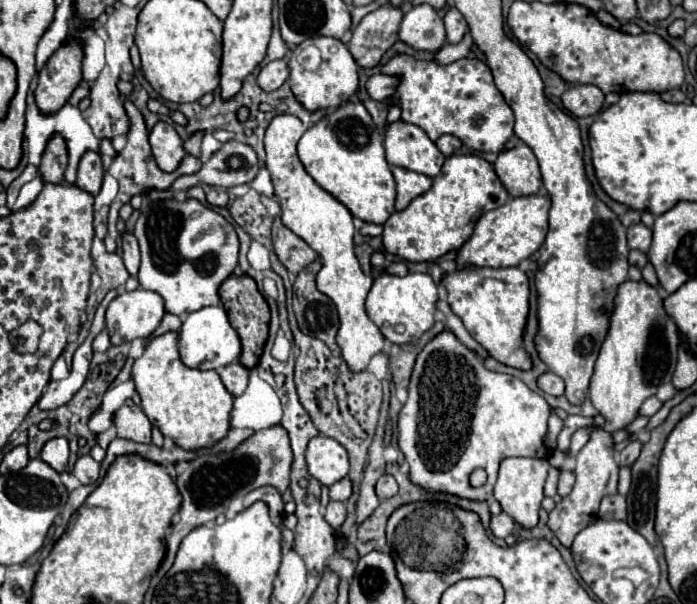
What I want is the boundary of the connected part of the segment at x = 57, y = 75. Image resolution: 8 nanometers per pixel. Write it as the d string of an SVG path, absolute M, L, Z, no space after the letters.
M72 38L64 42L46 62L46 66L38 72L38 88L36 88L36 104L46 114L60 110L74 88L82 82L82 58L84 44L80 38Z

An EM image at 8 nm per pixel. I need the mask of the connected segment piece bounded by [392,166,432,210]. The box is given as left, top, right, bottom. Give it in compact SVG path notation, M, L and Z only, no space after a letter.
M394 166L392 168L394 180L398 184L398 196L396 196L396 210L404 210L416 196L424 194L432 186L432 178L426 174L418 174L412 170L404 170Z

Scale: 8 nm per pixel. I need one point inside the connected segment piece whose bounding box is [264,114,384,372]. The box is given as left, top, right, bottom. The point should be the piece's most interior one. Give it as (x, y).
(317, 217)

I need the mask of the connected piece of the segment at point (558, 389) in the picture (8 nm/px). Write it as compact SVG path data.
M546 372L538 378L540 390L544 390L550 396L564 396L564 380L552 372Z

